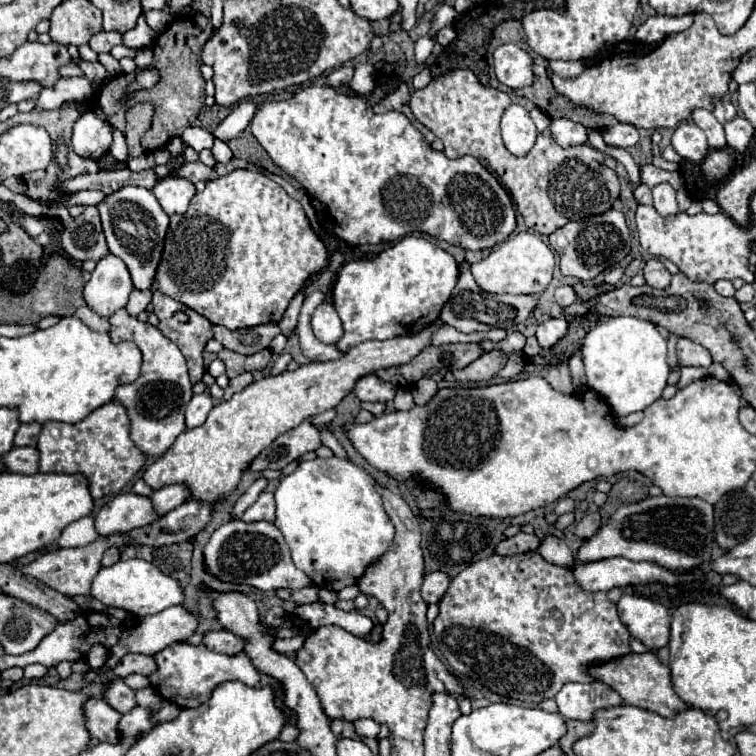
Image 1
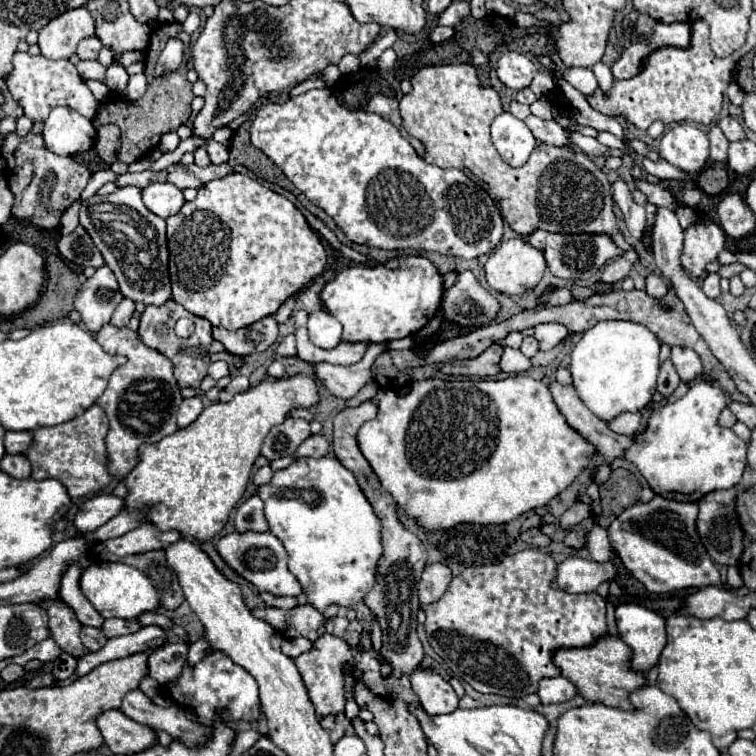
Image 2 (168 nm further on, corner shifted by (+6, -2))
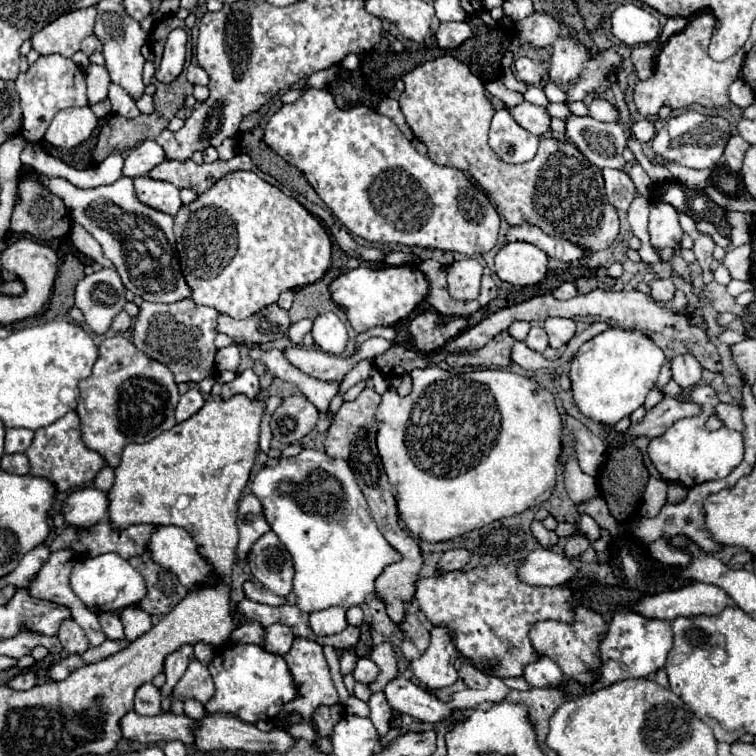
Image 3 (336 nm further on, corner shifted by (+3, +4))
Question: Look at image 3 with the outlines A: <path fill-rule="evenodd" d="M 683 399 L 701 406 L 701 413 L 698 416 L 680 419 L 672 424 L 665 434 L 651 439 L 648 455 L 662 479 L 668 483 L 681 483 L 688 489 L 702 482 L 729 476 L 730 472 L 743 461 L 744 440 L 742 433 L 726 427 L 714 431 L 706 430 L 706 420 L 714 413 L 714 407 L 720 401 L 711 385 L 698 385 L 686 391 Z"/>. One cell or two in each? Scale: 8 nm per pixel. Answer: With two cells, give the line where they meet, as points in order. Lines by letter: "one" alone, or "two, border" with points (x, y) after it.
A: one

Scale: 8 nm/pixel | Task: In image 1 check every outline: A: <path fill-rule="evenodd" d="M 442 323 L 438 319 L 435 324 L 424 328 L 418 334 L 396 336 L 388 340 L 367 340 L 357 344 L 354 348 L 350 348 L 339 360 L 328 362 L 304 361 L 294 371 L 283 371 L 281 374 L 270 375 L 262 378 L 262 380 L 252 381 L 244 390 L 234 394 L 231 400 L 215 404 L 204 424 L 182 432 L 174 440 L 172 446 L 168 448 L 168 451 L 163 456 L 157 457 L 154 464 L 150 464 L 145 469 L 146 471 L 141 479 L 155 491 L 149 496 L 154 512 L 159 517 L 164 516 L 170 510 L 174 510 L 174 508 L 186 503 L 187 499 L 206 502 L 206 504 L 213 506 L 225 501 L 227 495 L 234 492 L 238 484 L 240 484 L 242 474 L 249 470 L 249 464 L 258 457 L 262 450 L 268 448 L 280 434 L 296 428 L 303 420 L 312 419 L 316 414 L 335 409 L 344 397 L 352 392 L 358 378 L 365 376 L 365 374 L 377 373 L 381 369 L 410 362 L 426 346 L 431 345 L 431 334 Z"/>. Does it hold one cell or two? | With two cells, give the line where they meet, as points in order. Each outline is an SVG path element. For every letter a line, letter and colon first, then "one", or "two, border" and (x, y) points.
A: two, border (154, 490), (164, 485), (181, 483), (188, 489), (188, 498)

